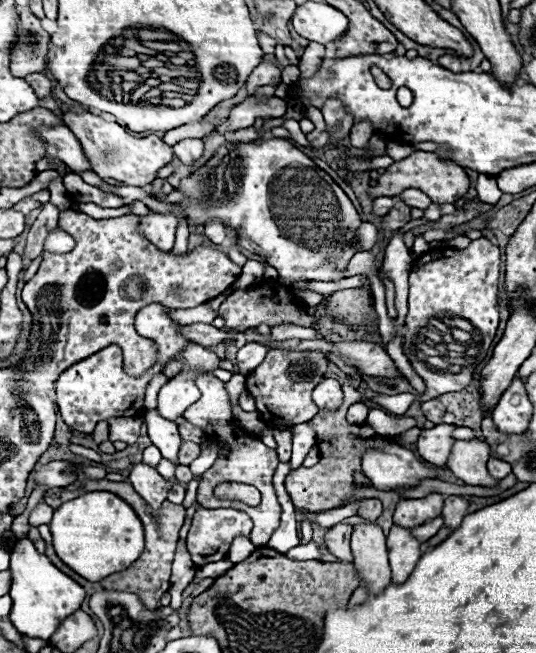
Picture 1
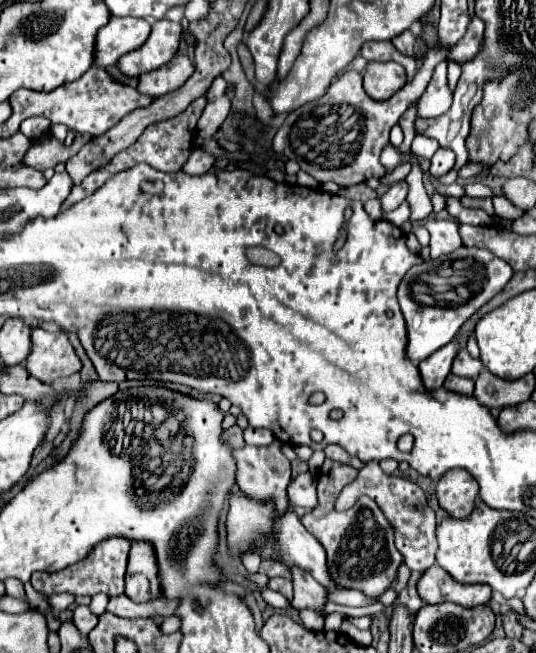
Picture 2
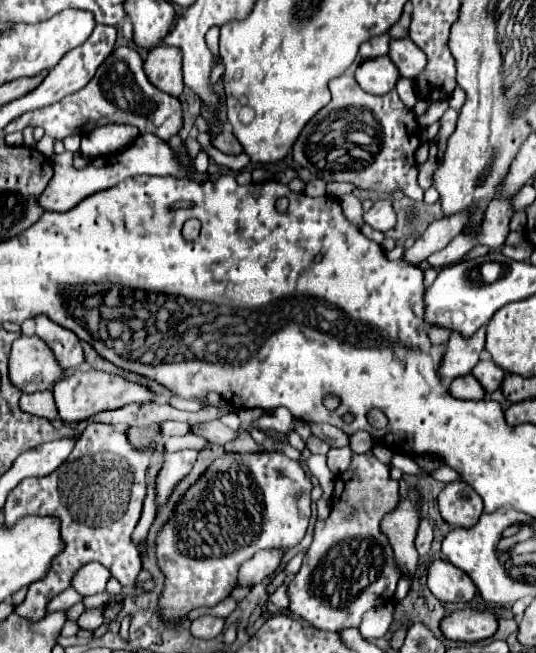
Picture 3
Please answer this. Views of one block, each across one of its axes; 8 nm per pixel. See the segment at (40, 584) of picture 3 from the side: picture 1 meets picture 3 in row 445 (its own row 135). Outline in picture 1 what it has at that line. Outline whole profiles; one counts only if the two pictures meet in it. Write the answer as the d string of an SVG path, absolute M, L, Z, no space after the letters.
M68 110L68 112L64 112L64 120L66 120L68 128L80 140L84 154L88 156L88 160L92 164L92 170L108 184L126 184L126 186L152 184L158 176L158 170L164 168L174 158L172 146L162 142L158 136L134 138L120 124L106 122L100 116L90 114L86 110L82 110L80 114L76 114L74 110Z

